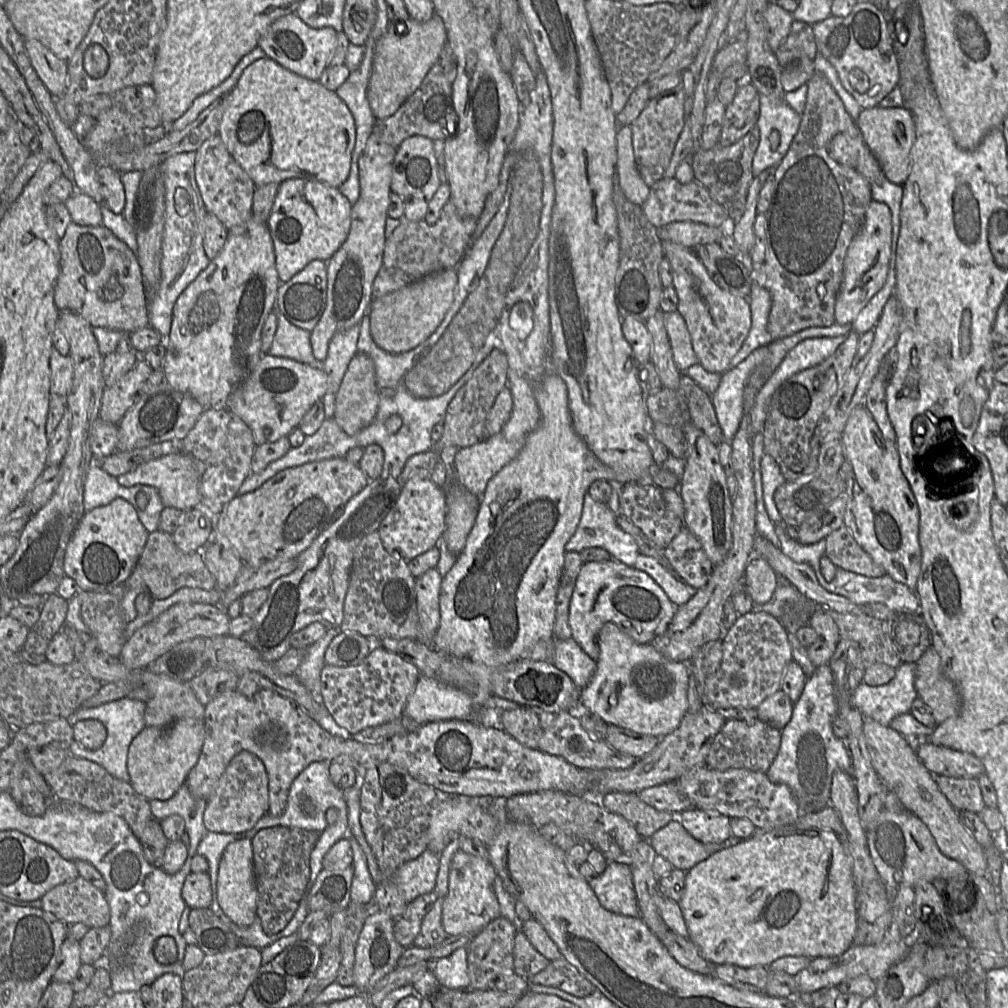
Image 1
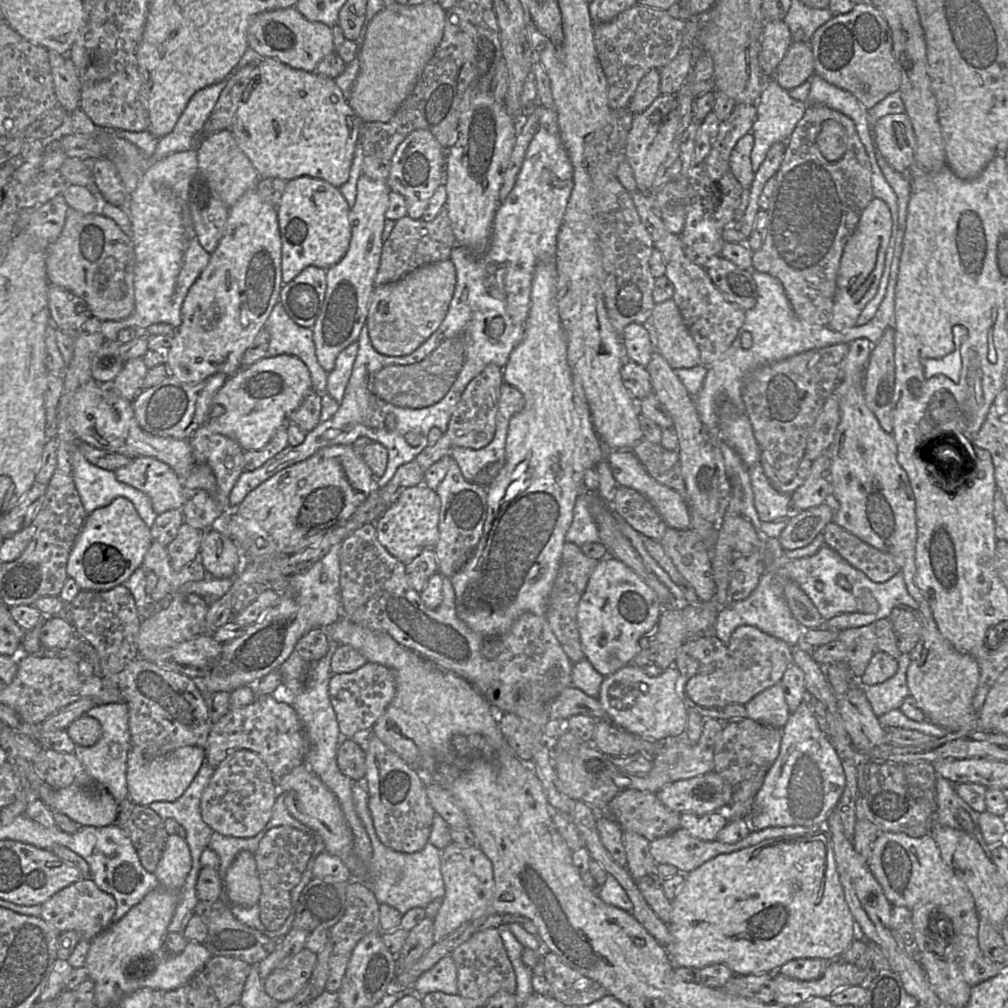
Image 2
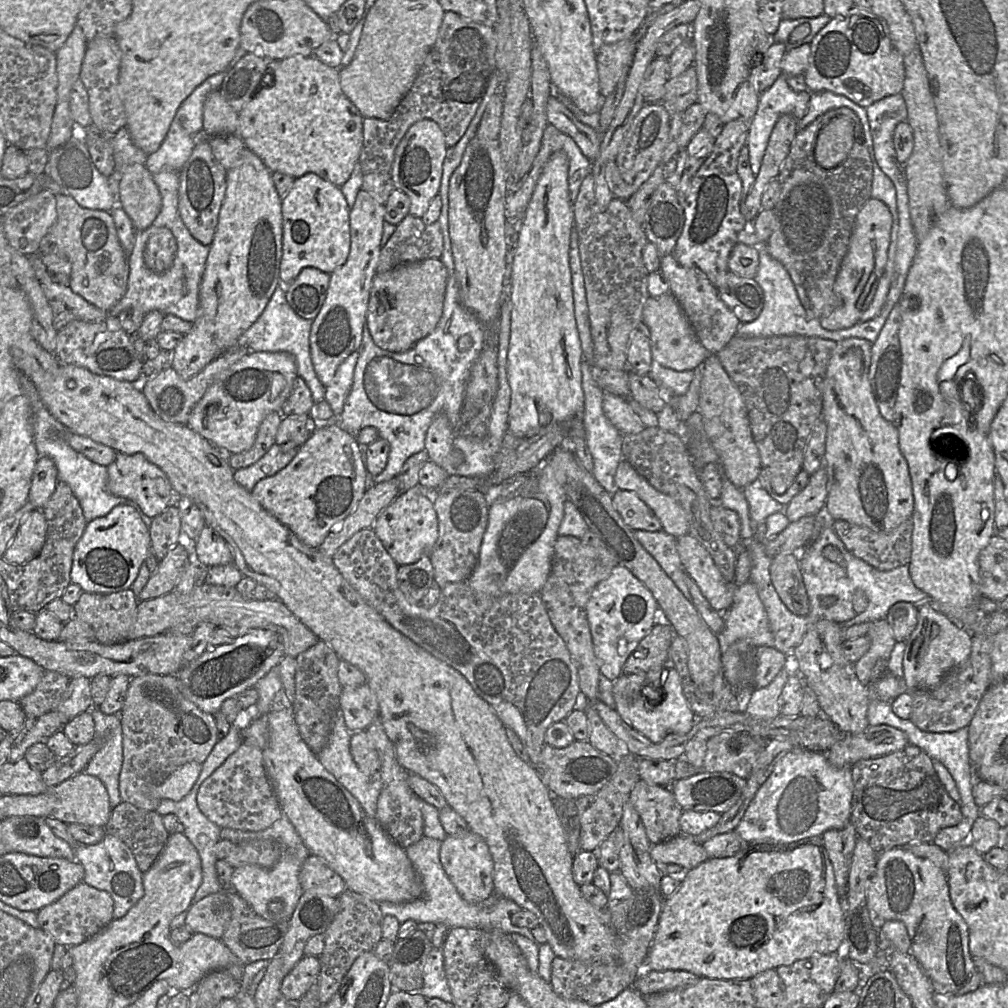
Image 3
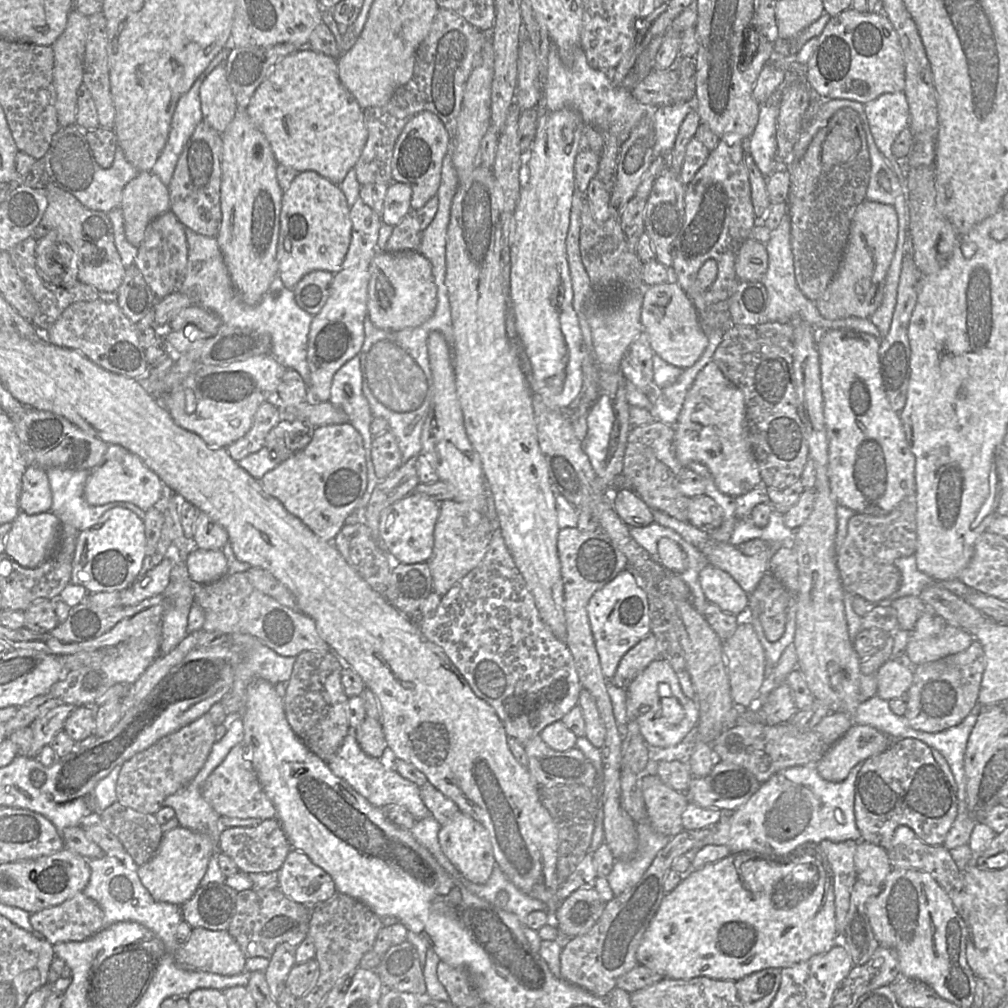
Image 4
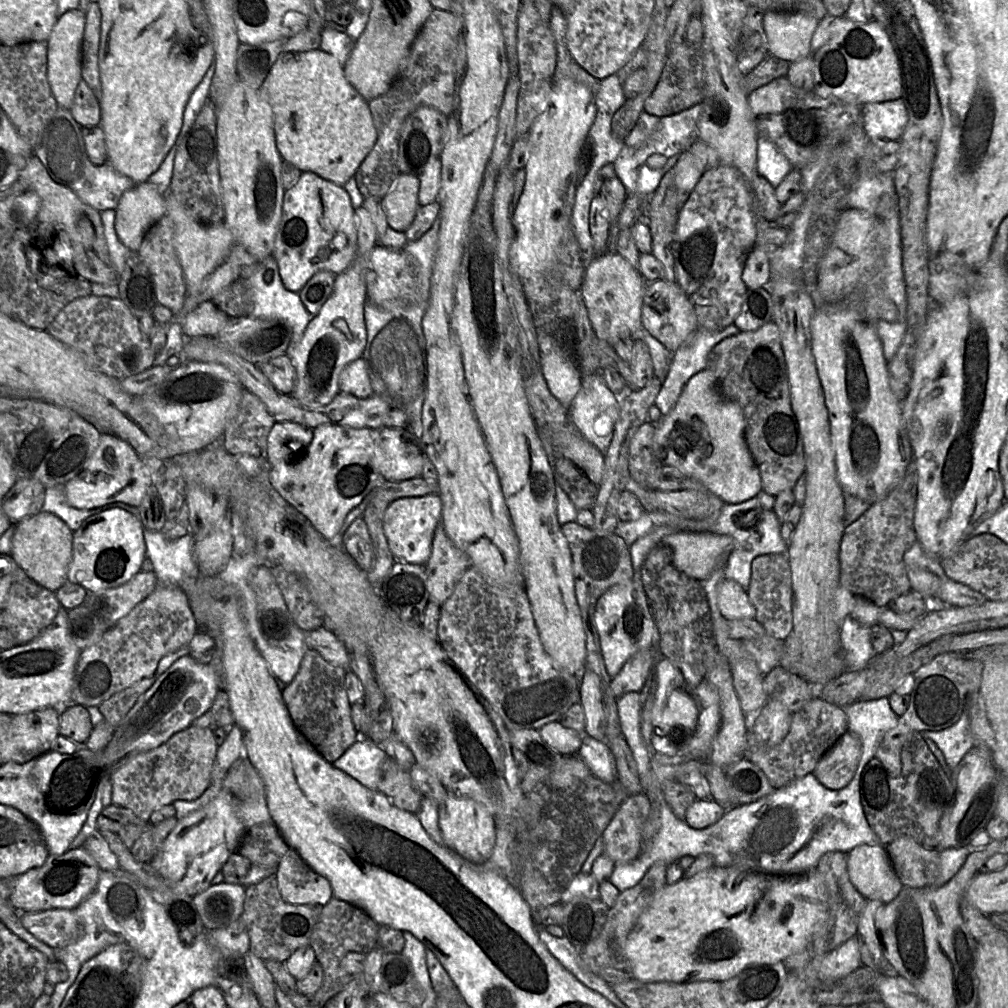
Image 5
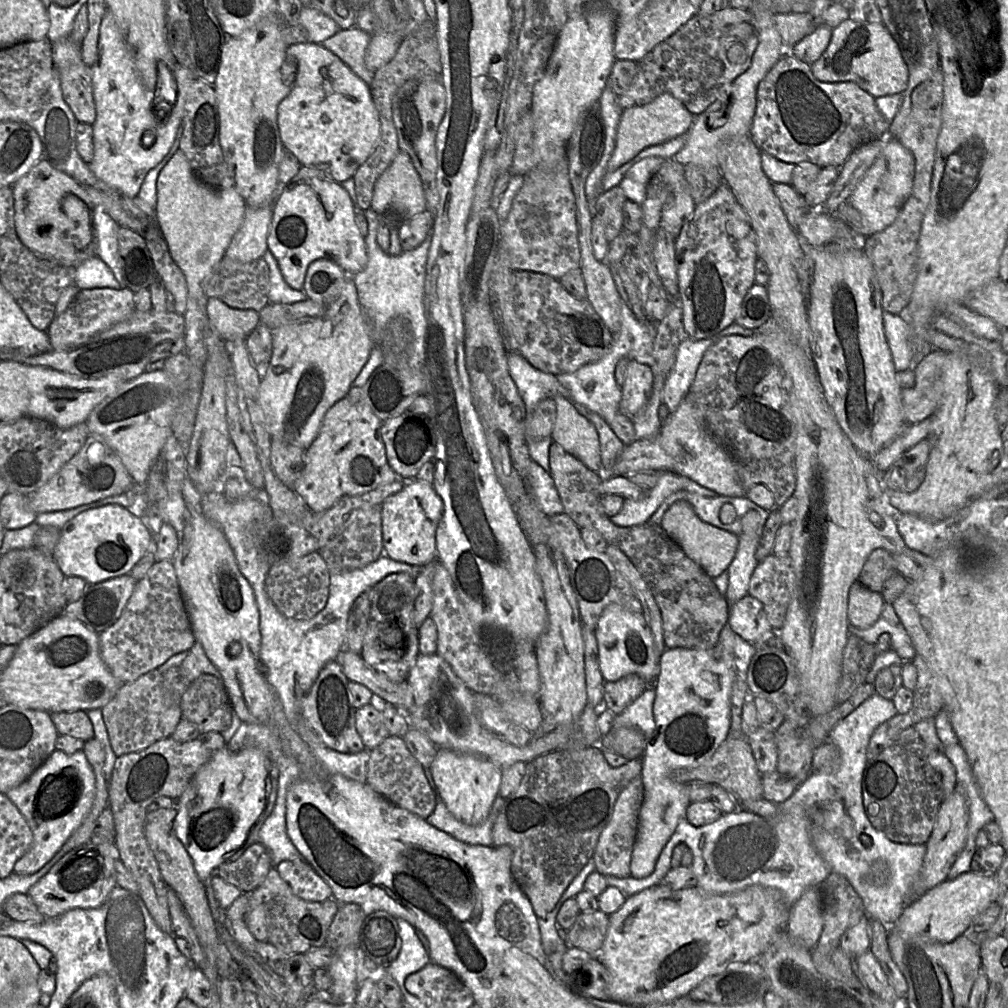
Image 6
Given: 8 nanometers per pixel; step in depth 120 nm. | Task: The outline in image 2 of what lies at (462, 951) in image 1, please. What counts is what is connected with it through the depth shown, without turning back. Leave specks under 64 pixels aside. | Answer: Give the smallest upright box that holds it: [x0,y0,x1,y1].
[414,955,458,1001]

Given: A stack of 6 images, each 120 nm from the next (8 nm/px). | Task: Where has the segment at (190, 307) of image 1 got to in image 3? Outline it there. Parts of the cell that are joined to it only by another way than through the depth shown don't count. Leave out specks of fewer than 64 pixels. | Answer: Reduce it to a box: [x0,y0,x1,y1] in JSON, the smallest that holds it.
[171,147,282,380]

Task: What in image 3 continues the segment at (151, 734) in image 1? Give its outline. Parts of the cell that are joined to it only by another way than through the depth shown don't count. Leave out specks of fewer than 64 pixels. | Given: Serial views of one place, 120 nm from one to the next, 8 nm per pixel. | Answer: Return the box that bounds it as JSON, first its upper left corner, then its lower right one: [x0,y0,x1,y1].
[152,762,202,801]

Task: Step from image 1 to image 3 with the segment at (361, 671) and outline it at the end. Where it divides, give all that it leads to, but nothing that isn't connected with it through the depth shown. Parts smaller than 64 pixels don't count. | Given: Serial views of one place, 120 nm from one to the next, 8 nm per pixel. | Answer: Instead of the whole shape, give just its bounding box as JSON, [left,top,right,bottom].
[339,683,379,733]

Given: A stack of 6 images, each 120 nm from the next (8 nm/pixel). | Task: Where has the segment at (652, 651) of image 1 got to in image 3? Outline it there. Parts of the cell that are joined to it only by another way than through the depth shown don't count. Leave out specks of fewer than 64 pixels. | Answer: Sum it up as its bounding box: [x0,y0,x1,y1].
[613,661,697,743]

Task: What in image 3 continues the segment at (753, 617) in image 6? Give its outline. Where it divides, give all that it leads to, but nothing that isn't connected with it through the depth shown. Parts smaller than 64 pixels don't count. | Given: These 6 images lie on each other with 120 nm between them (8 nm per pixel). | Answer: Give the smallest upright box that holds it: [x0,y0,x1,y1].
[676,534,737,612]

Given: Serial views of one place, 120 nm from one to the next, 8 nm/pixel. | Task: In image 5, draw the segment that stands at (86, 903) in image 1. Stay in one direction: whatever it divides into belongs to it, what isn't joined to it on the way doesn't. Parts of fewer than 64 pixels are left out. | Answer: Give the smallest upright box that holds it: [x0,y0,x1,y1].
[20,909,83,949]

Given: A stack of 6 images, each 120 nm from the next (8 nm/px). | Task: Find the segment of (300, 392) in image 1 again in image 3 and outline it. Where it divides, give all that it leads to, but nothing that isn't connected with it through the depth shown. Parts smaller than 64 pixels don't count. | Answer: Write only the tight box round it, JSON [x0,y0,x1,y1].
[187,352,297,454]

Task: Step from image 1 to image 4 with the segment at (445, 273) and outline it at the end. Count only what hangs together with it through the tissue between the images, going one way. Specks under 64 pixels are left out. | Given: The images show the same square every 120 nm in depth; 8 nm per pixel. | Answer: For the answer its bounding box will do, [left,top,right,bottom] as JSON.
[367,250,437,331]

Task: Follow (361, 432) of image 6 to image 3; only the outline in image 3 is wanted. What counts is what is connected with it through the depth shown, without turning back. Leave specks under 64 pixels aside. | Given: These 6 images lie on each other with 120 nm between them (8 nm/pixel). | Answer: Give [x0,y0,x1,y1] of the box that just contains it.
[251,425,367,549]

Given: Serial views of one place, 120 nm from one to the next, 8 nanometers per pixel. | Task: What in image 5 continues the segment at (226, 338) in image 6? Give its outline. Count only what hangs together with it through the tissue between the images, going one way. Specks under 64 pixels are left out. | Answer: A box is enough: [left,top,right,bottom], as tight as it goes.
[178,300,228,338]

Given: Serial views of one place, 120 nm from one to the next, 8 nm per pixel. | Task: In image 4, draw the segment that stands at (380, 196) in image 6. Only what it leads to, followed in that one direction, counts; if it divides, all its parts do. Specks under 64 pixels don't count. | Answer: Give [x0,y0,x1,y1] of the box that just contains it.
[382,182,412,226]

